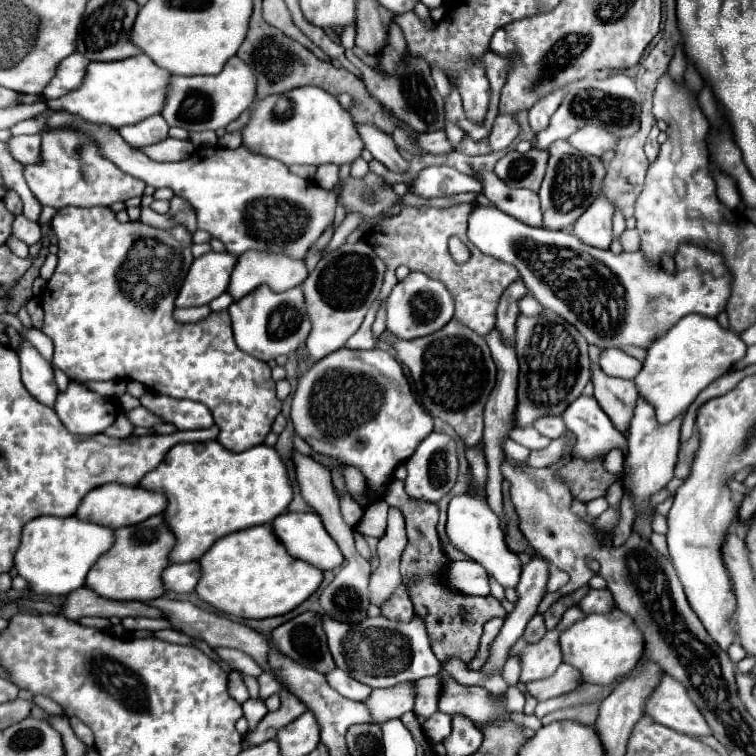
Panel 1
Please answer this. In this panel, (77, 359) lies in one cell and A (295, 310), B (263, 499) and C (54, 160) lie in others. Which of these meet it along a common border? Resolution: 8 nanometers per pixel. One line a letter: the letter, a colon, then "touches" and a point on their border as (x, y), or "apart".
A: touches (237, 345)
B: touches (239, 451)
C: touches (82, 207)

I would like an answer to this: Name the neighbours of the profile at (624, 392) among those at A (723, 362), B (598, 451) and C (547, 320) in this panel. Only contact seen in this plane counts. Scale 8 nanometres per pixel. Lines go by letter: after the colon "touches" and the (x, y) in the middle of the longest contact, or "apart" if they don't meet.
A: touches (636, 388)
B: touches (607, 416)
C: touches (589, 371)

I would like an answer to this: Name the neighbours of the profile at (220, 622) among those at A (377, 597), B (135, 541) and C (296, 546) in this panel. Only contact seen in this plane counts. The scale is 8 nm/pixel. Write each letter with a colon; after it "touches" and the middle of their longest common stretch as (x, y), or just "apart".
A: apart
B: touches (156, 598)
C: apart

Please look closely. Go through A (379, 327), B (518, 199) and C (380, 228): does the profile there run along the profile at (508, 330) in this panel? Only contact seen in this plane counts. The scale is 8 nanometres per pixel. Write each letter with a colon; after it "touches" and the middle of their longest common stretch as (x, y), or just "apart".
A: apart
B: apart
C: touches (499, 301)

